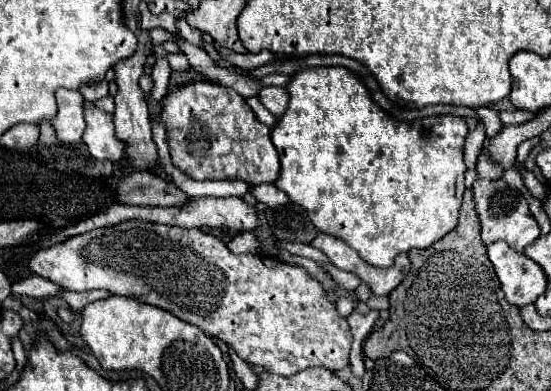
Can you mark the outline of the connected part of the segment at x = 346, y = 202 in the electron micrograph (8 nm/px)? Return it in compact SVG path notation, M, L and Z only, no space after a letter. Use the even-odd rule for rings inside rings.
M306 67L306 69L298 71L290 77L290 83L286 85L286 91L290 95L288 109L284 111L284 115L278 119L276 127L272 129L274 131L272 133L274 147L280 155L280 177L276 181L276 187L282 189L294 203L302 205L308 211L310 221L314 223L314 227L318 231L340 237L352 249L356 249L360 253L360 257L366 259L368 263L372 263L376 267L390 267L394 263L396 255L408 253L414 247L426 249L456 227L458 211L460 211L460 205L462 205L462 195L466 191L466 187L464 187L464 171L466 171L464 141L466 141L466 135L468 135L468 125L462 117L448 113L448 115L436 115L436 117L420 118L416 121L398 121L374 103L374 99L370 95L368 87L364 85L364 81L356 73L348 71L346 67Z

